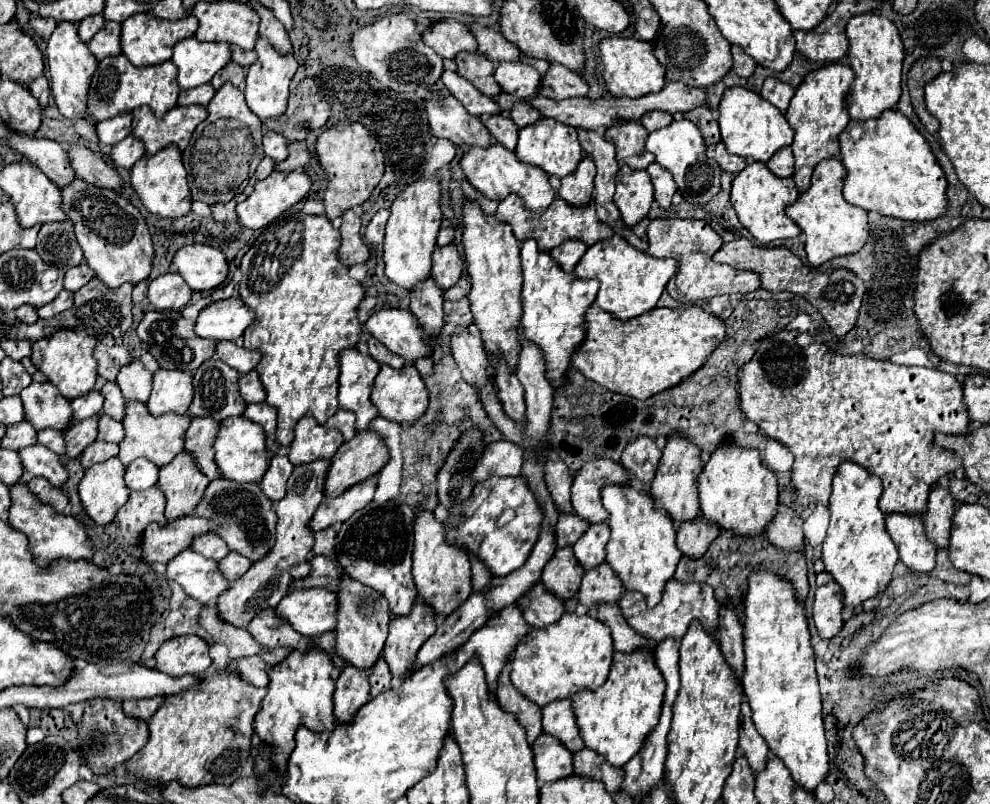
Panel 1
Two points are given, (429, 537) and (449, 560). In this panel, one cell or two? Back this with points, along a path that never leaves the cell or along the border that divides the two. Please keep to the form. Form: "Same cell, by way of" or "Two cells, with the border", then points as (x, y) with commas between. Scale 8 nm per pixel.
Same cell, by way of (433, 557), (448, 559)

